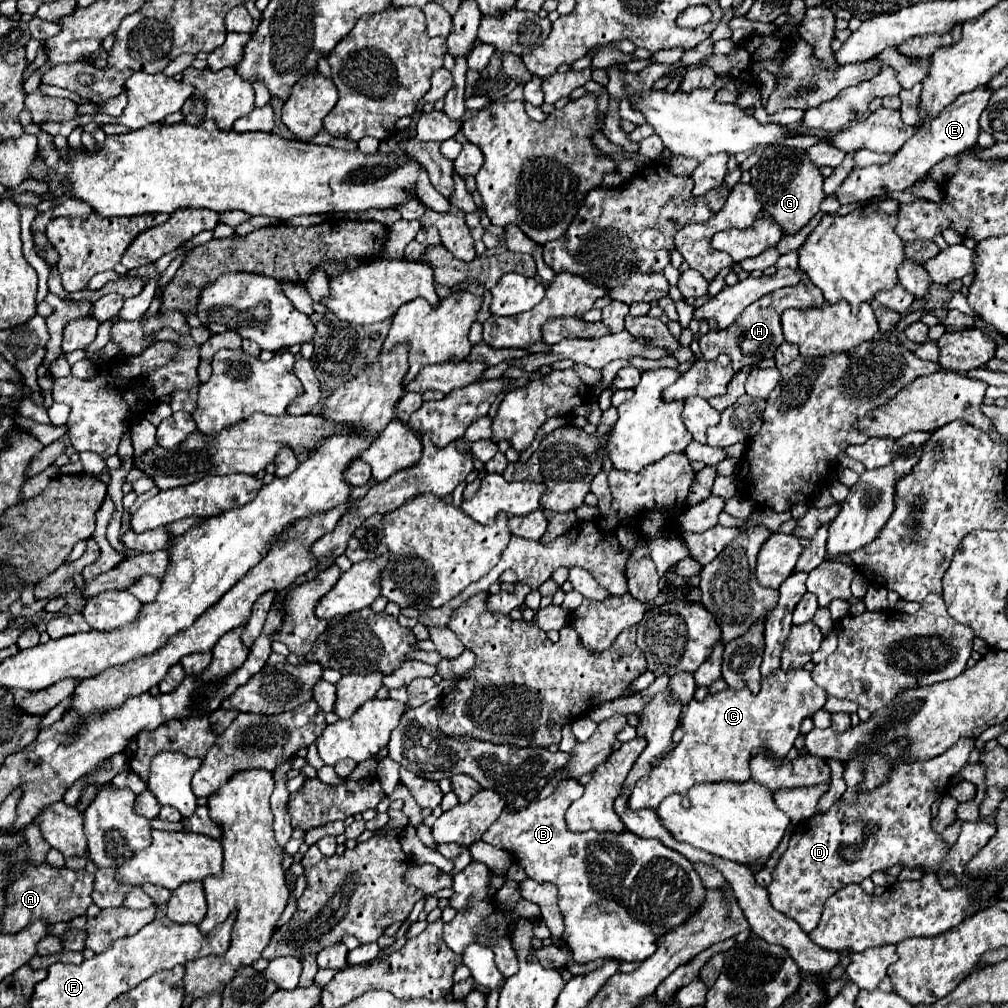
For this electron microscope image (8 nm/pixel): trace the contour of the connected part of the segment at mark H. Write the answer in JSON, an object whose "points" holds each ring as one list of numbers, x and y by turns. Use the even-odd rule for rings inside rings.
{"points":[[799,282,797,286,787,286,781,290,775,290,763,298,759,298,757,302,753,302,751,306,747,306,743,310,743,314,725,330,715,330,715,332,707,332,699,338,699,348,705,360,713,360,719,354,727,354,731,358,731,366,735,372,739,372,745,366,753,366,761,360,773,358,775,350,781,346,783,342,783,334,781,334,781,314,787,308,806,309,810,307,820,307,825,300,821,290,817,290,813,284,803,286,803,282]]}

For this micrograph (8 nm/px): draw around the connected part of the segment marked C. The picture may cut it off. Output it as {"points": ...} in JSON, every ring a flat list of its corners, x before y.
{"points":[[803,668,797,670,777,670,769,678,763,678,761,692,755,696,745,690,723,690,709,694,703,702,691,700,681,714,681,728,685,732,683,740,671,750,659,766,655,766,647,776,643,776,629,798,631,810,651,808,657,810,661,800,671,794,685,796,691,786,705,782,747,782,749,780,749,760,753,748,767,748,777,758,785,758,793,748,799,734,801,720,823,708,827,692,819,688,811,674]]}

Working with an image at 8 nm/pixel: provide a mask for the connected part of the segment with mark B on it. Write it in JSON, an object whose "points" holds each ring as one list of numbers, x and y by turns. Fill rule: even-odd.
{"points":[[569,778,569,780,561,780,555,788,555,792,543,800,533,800,529,806,521,808,521,810,509,810,505,808,501,812,501,816,495,820,495,824,491,824,491,828,485,832,483,836,483,842,487,844,493,844,501,850,507,850,509,854,515,856,515,862,527,872,529,878,537,880,537,882,553,882,557,884,559,888,559,908,561,908,561,914,565,918,565,932,563,932,563,940,573,948,573,954,575,954,575,960,577,964,587,964,591,960,597,960,597,958,619,958,619,960,627,960,627,962,639,962,639,960,645,960,649,958,655,950,657,950,657,940,661,938,661,934,667,934,671,932,675,926,681,926,685,924,695,912,701,910,701,906,705,904,705,886,701,884,701,876,697,876,693,864,679,852,663,846,659,840,645,840,645,838,639,838,631,832,623,832,623,834,612,833,597,833,594,830,590,830,587,834,575,834,567,828,565,824,565,812,569,808,569,804,573,804,579,796,583,794,583,784,579,784,579,780,575,778],[603,843,603,848,595,848,595,844]]}

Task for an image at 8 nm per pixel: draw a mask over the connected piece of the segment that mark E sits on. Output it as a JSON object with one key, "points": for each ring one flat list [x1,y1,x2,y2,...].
{"points":[[981,86,981,88,975,88,973,92,961,94,937,118,933,118,929,124,923,124,921,128,917,128,913,138,909,138,905,142,905,146,899,152,895,152,895,156,889,164,867,166,867,168,853,170,845,178,841,188,835,192,839,202,841,204,853,204,853,202,869,200,873,196,881,196,881,194,887,194,887,192,905,190,905,188,913,186,917,180,921,180,943,158,959,156,965,150,973,148,977,144,977,138,979,138,979,132,981,132,979,116,987,108,991,94,993,94,993,90,989,90,987,86]]}

